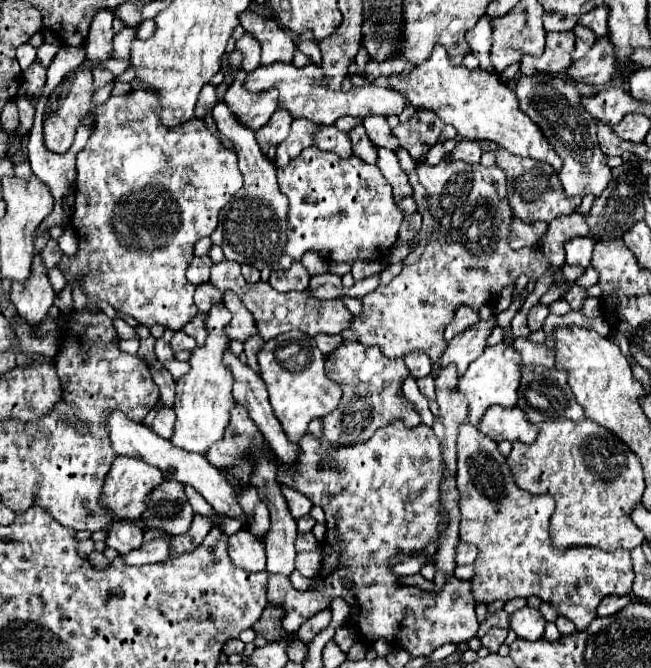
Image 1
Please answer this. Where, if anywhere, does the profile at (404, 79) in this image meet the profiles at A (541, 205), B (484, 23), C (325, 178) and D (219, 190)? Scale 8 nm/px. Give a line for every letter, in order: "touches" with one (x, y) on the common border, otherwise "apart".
A: touches (530, 157)
B: touches (486, 70)
C: apart
D: apart

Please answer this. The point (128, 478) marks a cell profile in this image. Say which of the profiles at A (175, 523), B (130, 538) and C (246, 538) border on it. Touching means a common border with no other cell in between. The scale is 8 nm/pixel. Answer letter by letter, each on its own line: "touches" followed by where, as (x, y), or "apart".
A: touches (147, 498)
B: touches (126, 519)
C: apart

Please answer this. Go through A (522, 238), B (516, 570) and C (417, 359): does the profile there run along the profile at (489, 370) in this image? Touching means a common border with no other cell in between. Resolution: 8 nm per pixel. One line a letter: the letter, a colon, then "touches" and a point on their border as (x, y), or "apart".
A: apart
B: touches (472, 425)
C: apart

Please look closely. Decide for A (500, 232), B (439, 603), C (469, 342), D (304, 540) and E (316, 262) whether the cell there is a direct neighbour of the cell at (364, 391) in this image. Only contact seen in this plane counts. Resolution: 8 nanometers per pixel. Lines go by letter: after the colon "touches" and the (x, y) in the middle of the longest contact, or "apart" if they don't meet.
A: touches (379, 350)
B: touches (372, 434)
C: apart
D: apart
E: apart

